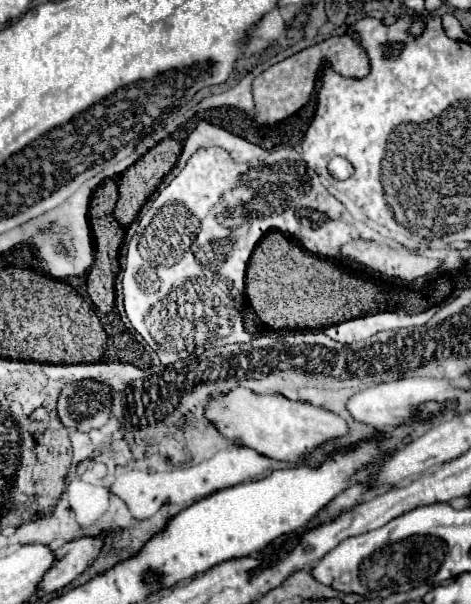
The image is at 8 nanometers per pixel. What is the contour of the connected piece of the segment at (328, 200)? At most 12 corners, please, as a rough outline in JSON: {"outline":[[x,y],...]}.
{"outline":[[292,145],[198,149],[140,215],[120,271],[172,365],[248,343],[268,231],[320,257],[374,239]]}

